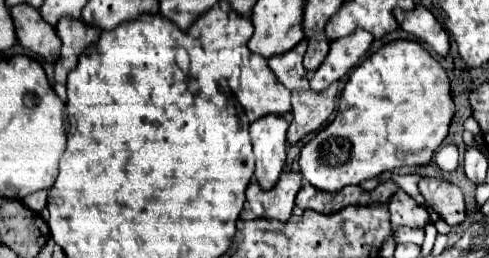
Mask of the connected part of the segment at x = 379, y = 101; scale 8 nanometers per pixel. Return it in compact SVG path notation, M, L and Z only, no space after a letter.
M393 40L373 52L369 58L365 58L351 72L349 82L339 96L337 116L301 150L301 174L315 188L325 192L337 192L343 186L361 184L363 180L375 178L401 166L427 165L434 157L435 150L447 138L453 114L455 104L451 98L451 80L443 66L425 50L421 42Z

